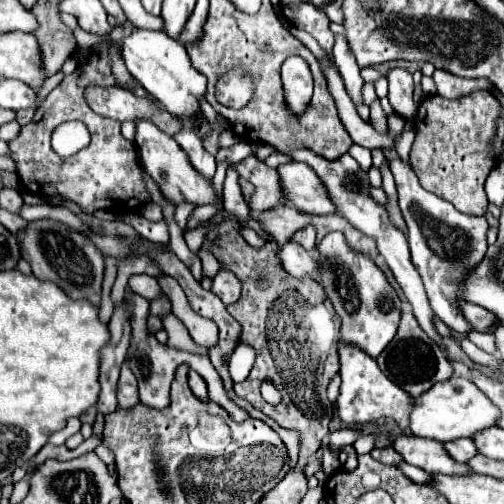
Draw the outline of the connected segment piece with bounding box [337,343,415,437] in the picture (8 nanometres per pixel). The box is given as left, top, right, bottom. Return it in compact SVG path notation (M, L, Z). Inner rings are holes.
M343 343L339 347L339 361L341 361L341 395L337 399L337 409L339 409L339 417L349 425L363 425L363 423L371 423L377 421L381 417L391 417L397 421L397 425L401 427L403 435L413 437L411 429L409 429L409 417L413 413L415 401L411 395L407 395L399 385L395 385L393 381L387 379L387 375L379 369L379 365L375 363L373 357L369 357L363 349L359 349L357 345L351 343Z

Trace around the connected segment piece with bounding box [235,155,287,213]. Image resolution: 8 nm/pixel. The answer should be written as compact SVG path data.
M253 155L243 159L241 163L237 163L235 169L241 177L245 177L247 181L251 181L255 185L255 193L249 201L251 209L255 213L263 213L263 211L269 211L269 209L275 209L275 207L287 203L277 169L267 167L263 161L255 159Z

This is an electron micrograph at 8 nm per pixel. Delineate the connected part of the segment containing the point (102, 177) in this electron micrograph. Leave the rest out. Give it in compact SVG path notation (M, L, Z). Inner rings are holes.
M107 39L103 41L101 45L93 47L89 51L89 55L77 65L77 69L67 75L41 103L41 107L35 111L35 117L29 125L25 125L19 133L19 137L15 141L9 143L11 151L13 151L13 161L17 163L17 173L21 173L21 181L23 181L23 187L27 191L45 191L45 195L61 195L65 199L71 199L75 201L85 213L95 213L97 209L111 209L111 207L117 207L121 203L123 207L123 213L125 211L133 211L137 209L139 205L145 205L147 201L151 201L151 195L145 187L145 177L143 177L143 171L141 171L141 165L137 161L137 151L135 151L135 145L131 141L127 141L123 135L121 135L121 123L115 121L115 119L107 119L107 117L101 117L97 115L85 101L83 93L85 89L91 85L99 85L102 87L118 86L123 89L128 89L126 85L120 84L113 73L111 73L111 59L109 59L109 47L115 47L121 51L121 43L119 41L113 41L113 39ZM65 121L83 121L89 129L89 133L93 135L93 141L81 149L79 153L71 155L71 157L59 157L53 149L51 149L51 143L49 143L49 137L53 133L53 129Z

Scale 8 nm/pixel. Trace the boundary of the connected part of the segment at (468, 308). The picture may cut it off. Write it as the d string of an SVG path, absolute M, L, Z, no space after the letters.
M461 301L459 309L463 313L463 317L467 319L467 323L475 329L475 331L493 331L495 329L495 317L491 317L491 313L487 313L483 307Z

